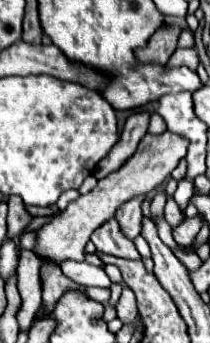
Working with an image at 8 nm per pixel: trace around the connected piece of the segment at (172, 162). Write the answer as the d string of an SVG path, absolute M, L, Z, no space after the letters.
M169 130L159 136L147 134L139 142L135 154L117 172L111 172L109 176L101 178L99 184L89 194L79 196L75 202L71 202L67 206L67 210L63 210L59 216L55 216L49 224L45 224L39 230L35 254L45 260L53 260L55 264L61 264L65 258L83 260L83 252L85 252L85 244L89 242L89 236L103 222L113 218L117 208L123 202L127 202L135 196L147 194L147 192L155 190L161 182L165 182L165 178L169 178L169 174L179 164L179 160L185 156L185 152L187 152L187 140L171 134Z

